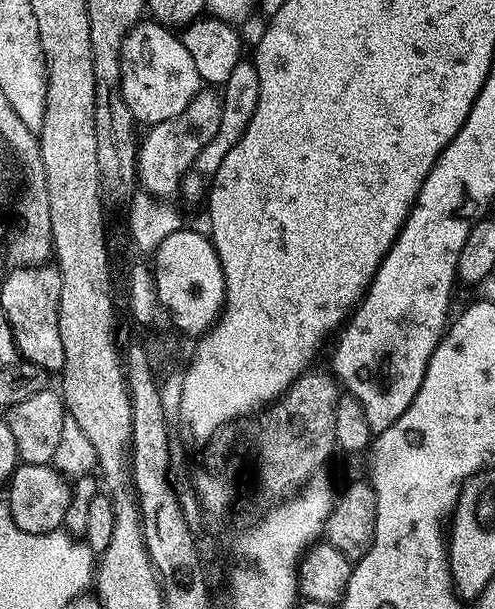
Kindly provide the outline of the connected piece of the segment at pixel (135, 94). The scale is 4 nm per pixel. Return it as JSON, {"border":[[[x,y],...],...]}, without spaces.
{"border":[[[141,20],[120,44],[120,91],[137,123],[156,126],[162,120],[177,118],[202,88],[194,59],[183,41],[171,29],[155,20]]]}

